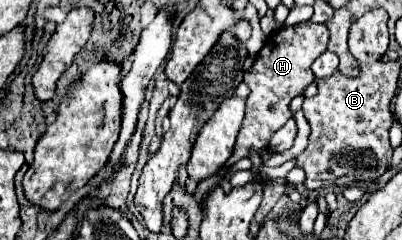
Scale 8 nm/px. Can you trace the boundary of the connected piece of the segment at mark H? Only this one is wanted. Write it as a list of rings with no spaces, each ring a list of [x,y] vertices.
[[[307,20],[295,26],[283,26],[279,32],[265,40],[265,46],[255,58],[253,70],[249,74],[245,72],[243,76],[243,82],[249,86],[251,94],[247,98],[245,120],[237,136],[237,148],[233,150],[233,160],[229,162],[229,168],[243,156],[249,156],[249,148],[255,148],[257,152],[265,148],[273,132],[285,126],[285,122],[291,118],[291,98],[301,94],[315,80],[311,65],[321,52],[327,50],[327,38],[329,30],[325,24],[315,24]]]

